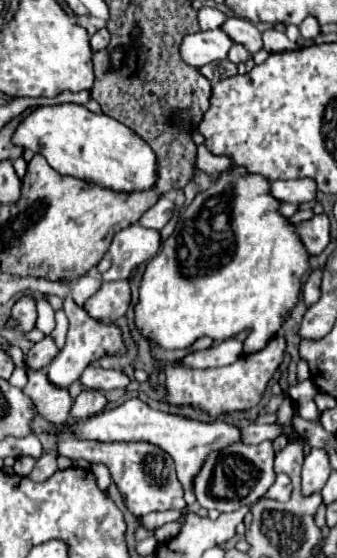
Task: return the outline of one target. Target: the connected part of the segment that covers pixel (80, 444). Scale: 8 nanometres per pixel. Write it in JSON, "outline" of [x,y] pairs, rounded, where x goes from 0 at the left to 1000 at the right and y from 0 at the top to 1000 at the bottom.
{"outline":[[[172,780],[172,812],[214,826],[255,823],[267,830],[309,830],[350,876],[374,887],[374,909],[392,923],[433,923],[451,916],[493,916],[493,912],[546,912],[546,884],[540,869],[522,858],[522,841],[510,819],[493,808],[451,794],[297,794],[261,787],[226,787],[226,780]]]}

